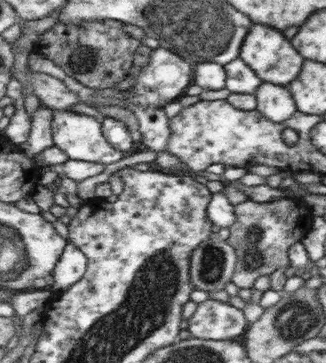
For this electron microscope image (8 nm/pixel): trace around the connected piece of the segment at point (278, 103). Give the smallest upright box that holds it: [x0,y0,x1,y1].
[257,82,299,124]

